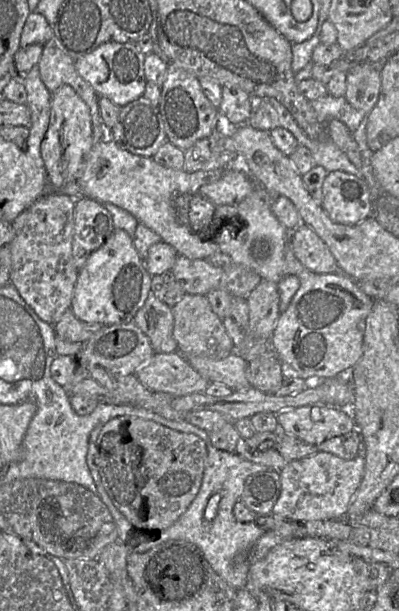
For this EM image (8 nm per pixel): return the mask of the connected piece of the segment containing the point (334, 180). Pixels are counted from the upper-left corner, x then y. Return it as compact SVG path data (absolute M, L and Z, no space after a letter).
M343 171L328 172L321 207L335 223L355 225L373 215L373 200L363 178Z

